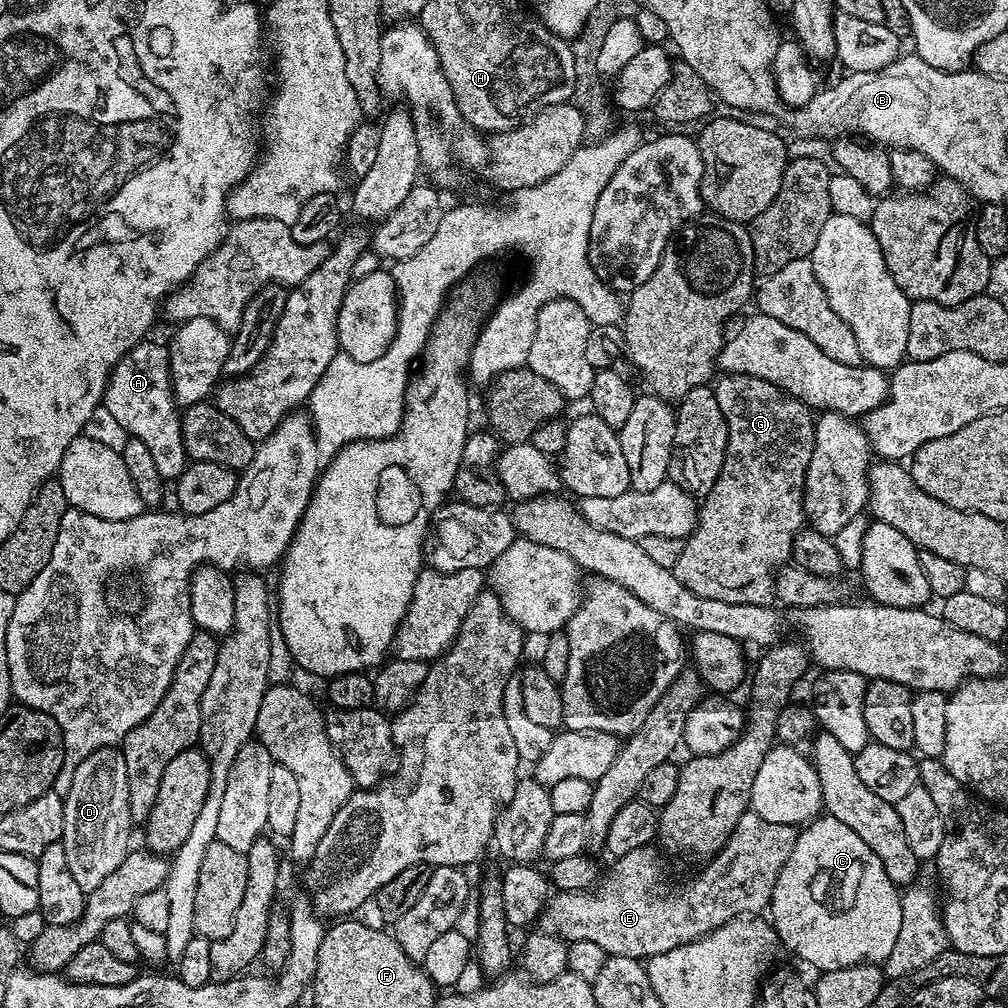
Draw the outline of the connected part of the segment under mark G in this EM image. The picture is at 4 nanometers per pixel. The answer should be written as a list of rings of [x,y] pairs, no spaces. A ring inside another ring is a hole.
[[[733,372],[719,378],[714,391],[722,418],[726,418],[726,458],[714,486],[699,505],[695,529],[684,540],[682,554],[678,554],[678,562],[674,562],[671,570],[686,590],[702,598],[714,598],[714,602],[768,604],[774,596],[778,566],[791,561],[795,535],[806,524],[804,479],[814,450],[814,412],[798,398],[762,378]]]

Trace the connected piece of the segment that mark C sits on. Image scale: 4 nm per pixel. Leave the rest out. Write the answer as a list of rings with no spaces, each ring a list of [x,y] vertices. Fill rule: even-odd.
[[[824,814],[801,827],[796,833],[794,850],[778,874],[770,905],[770,923],[776,929],[776,939],[785,944],[800,960],[820,972],[842,970],[855,964],[883,965],[897,941],[902,923],[901,889],[886,874],[878,854],[845,826],[838,818]]]

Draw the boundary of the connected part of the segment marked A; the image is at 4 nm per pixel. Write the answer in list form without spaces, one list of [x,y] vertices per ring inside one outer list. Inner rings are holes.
[[[145,342],[134,346],[114,367],[108,379],[102,404],[129,436],[138,438],[154,457],[154,466],[165,482],[174,482],[184,473],[190,461],[184,449],[181,409],[176,403],[168,375],[168,349],[162,343]]]

